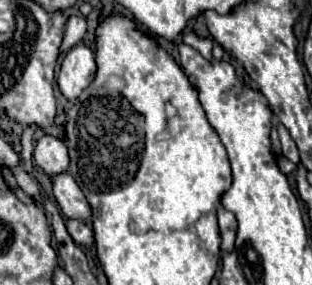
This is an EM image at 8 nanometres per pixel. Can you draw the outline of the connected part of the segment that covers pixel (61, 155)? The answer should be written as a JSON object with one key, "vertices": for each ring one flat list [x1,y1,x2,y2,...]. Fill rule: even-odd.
{"vertices":[[43,135,43,137,39,137,35,141,33,159,43,169,45,175,49,175,49,173,61,173,61,169,69,167,67,147,55,135]]}

